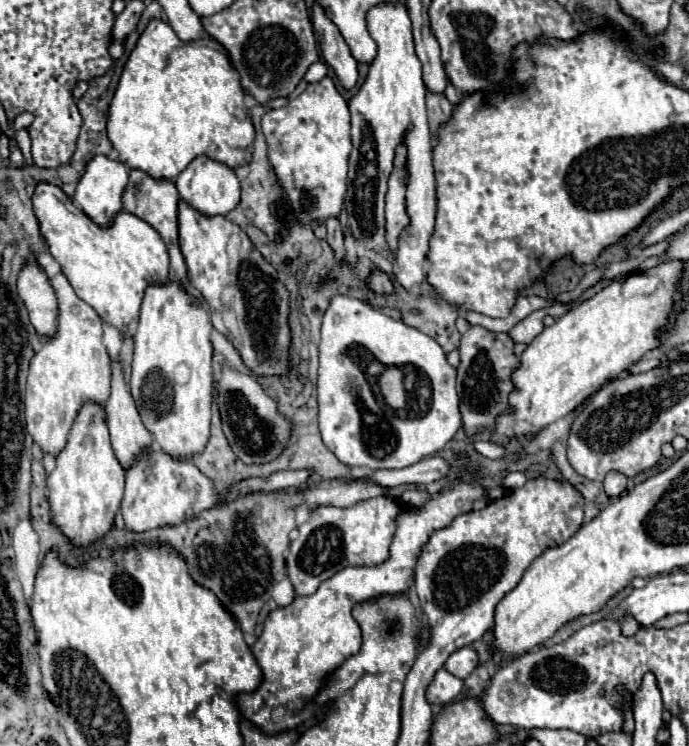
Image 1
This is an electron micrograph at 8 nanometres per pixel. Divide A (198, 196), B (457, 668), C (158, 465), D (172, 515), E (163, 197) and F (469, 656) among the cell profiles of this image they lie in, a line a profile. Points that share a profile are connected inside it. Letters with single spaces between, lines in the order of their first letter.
A
B F
C D
E

